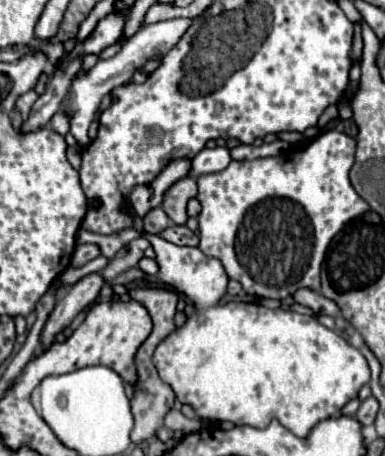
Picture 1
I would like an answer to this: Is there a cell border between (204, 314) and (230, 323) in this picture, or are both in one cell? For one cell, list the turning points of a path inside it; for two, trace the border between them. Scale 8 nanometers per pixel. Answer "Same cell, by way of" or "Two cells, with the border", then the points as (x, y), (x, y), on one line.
Same cell, by way of (217, 315)

